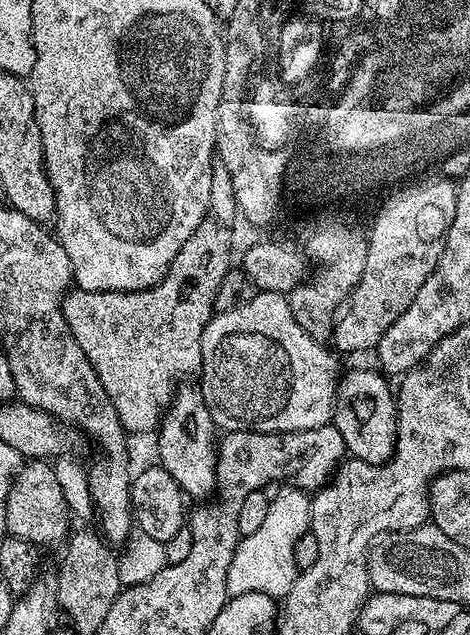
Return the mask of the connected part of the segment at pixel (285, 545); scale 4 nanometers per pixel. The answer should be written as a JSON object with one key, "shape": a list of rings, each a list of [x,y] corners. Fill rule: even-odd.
{"shape":[[[289,483],[283,484],[279,489],[282,490],[270,497],[264,524],[253,535],[241,538],[232,555],[226,580],[226,591],[230,597],[245,593],[263,593],[282,599],[298,578],[300,570],[293,559],[293,548],[302,535],[310,532],[310,497],[307,490],[298,489]]]}

